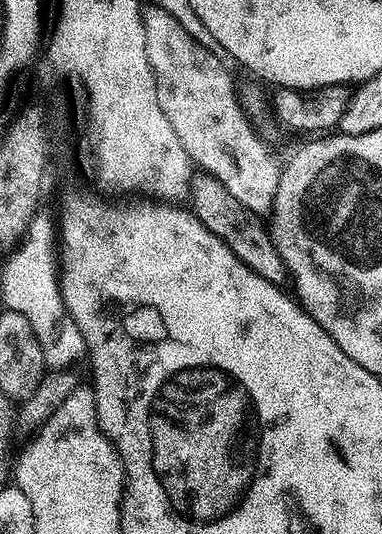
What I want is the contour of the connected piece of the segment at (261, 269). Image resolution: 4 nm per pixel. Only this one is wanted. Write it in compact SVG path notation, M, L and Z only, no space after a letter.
M199 174L190 184L189 206L194 216L203 222L217 238L224 242L239 259L259 278L267 278L267 282L281 286L290 279L283 258L279 258L279 250L273 244L270 229L258 213L247 210L243 202L233 198L227 188L213 176Z

